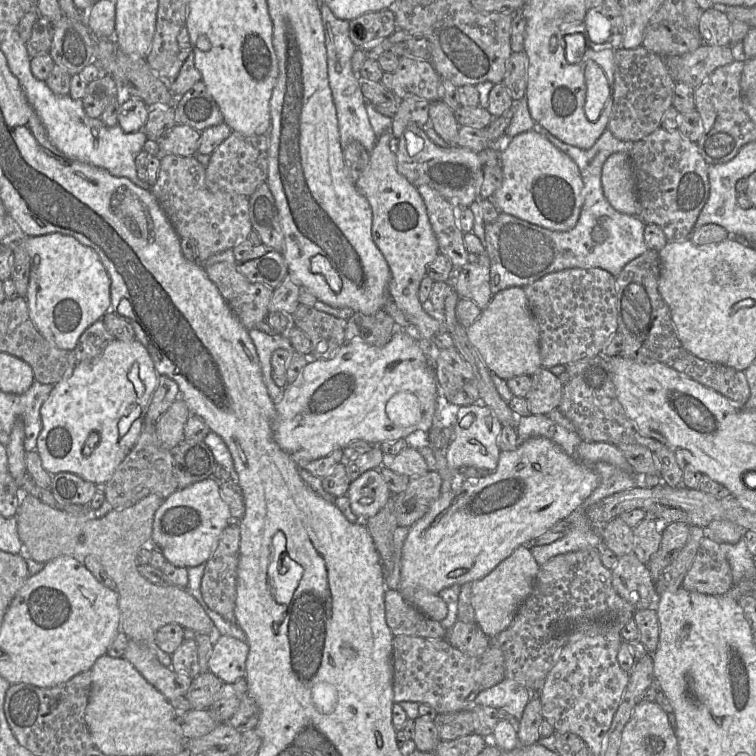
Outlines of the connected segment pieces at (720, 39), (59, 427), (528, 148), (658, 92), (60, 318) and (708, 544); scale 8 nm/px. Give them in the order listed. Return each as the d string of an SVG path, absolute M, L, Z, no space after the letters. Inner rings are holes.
M713 6L702 11L700 14L697 30L702 42L705 44L712 46L726 46L729 44L729 30L731 23L726 14L720 11L721 7L726 6Z
M114 339L101 355L77 363L68 377L53 386L40 409L42 430L37 439L36 451L44 469L51 475L70 472L95 484L107 483L140 437L158 382L159 374L153 359L138 339L133 341ZM134 373L138 373L138 377L145 386L145 391L141 395L136 392L131 381L131 374ZM92 432L96 432L100 437L97 445L90 448L87 447L86 441Z
M534 129L507 140L499 156L503 182L491 198L499 212L552 231L569 231L577 224L584 184L571 157Z
M642 46L634 49L621 47L614 50L613 105L608 122L608 129L613 136L622 141L635 142L661 127L661 121L665 111L672 106L675 83L665 65L664 57Z
M58 232L38 236L25 235L22 240L18 241L18 243L14 245L23 246L31 258L30 280L26 294L26 301L28 304L31 320L40 331L40 333L57 348L74 351L79 337L85 331L85 329L97 320L102 319L104 314L109 310L111 306L111 279L107 270L102 264L99 255L91 247L80 243L75 237Z
M703 536L682 587L703 594L726 594L733 586L732 571L718 543Z

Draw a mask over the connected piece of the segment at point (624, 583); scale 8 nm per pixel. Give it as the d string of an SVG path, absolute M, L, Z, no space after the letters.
M634 553L618 557L611 575L613 588L636 610L649 608L656 602L650 571Z

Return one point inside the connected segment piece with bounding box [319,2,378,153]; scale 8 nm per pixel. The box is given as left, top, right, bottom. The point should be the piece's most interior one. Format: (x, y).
(353, 123)

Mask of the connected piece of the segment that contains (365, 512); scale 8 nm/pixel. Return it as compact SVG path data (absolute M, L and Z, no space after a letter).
M379 469L364 472L351 482L347 492L351 510L361 520L375 516L391 495Z

